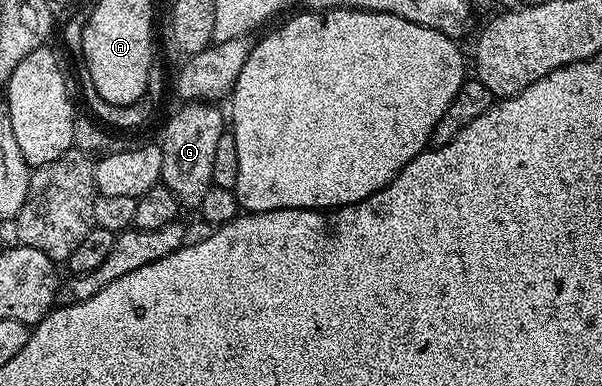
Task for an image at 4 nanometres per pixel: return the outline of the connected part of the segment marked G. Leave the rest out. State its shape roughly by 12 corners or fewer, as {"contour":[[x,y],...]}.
{"contour":[[195,100],[164,126],[160,182],[181,207],[213,186],[226,133],[219,105]]}

